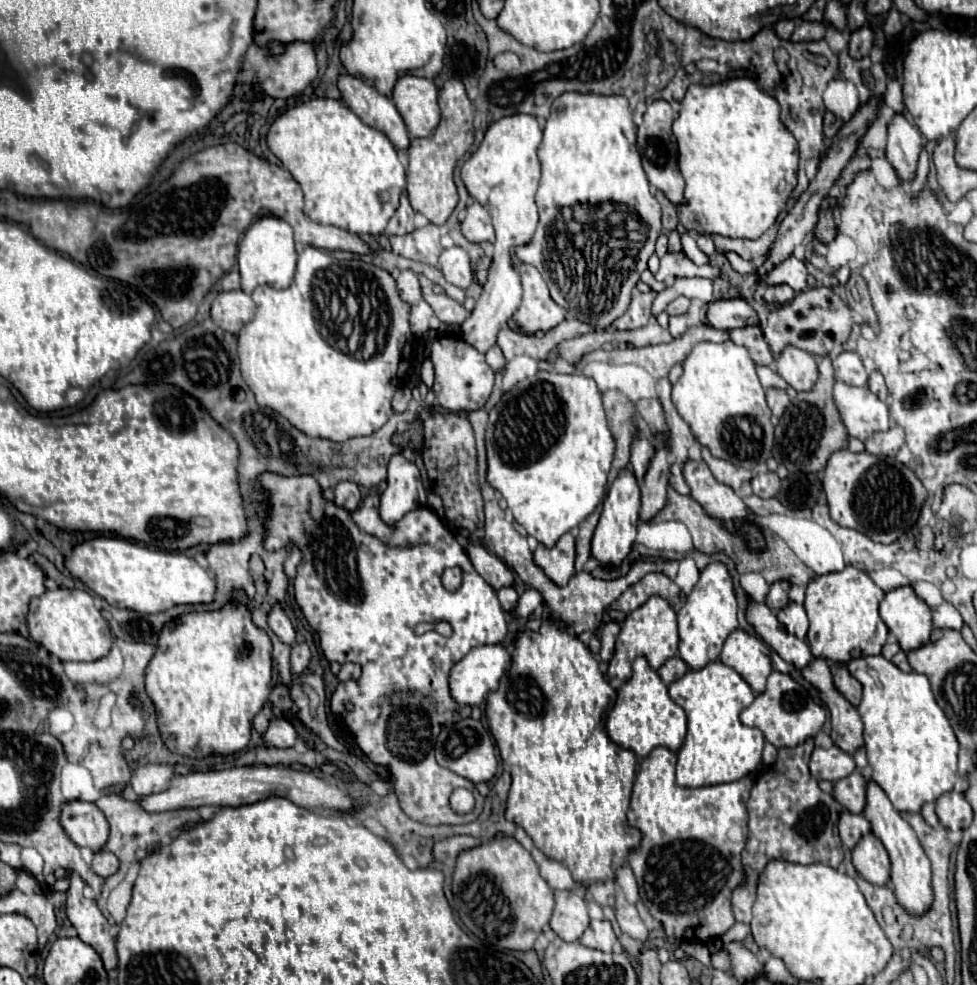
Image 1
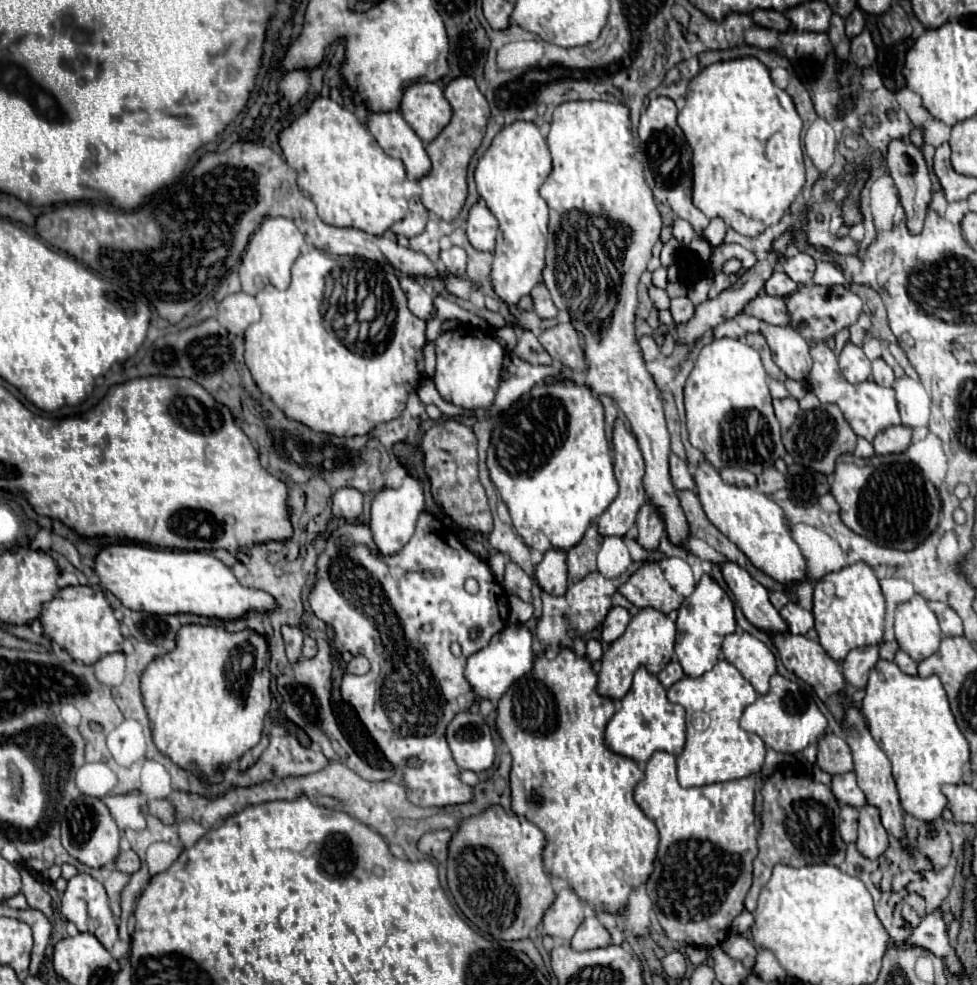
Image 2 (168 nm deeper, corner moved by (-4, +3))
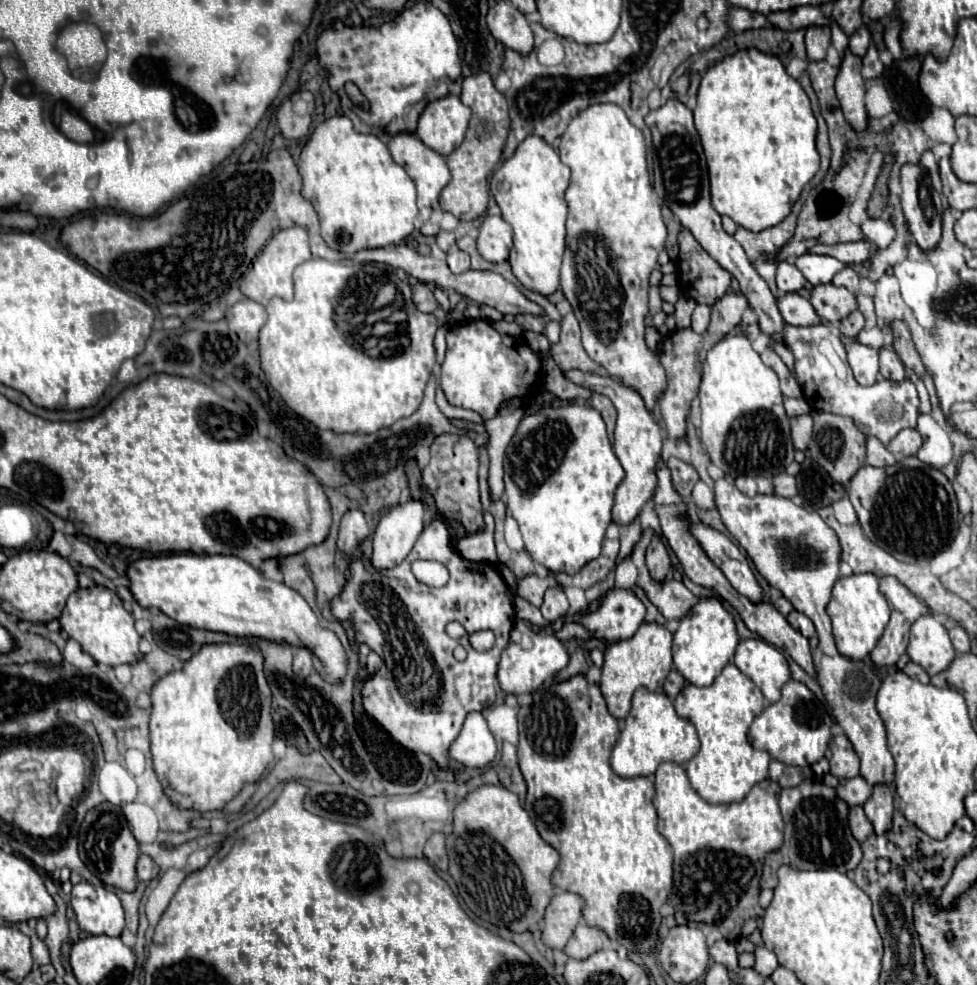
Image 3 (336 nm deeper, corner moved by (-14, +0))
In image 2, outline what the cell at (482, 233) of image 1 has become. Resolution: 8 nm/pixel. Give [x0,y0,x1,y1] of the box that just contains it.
[466,198,498,252]

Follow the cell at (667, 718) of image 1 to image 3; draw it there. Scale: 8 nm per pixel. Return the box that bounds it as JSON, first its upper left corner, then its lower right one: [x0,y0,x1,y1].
[610,687,700,777]

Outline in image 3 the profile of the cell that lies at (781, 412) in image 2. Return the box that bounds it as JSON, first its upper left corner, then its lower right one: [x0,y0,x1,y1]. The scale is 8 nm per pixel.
[792,415,812,451]

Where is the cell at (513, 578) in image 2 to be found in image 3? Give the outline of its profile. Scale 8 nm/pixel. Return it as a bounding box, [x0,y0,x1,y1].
[518,575,558,607]

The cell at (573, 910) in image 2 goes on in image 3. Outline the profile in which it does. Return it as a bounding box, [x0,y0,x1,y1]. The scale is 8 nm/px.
[542,893,584,949]

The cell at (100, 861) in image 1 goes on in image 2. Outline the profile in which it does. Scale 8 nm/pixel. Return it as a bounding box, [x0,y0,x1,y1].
[114,850,140,874]

